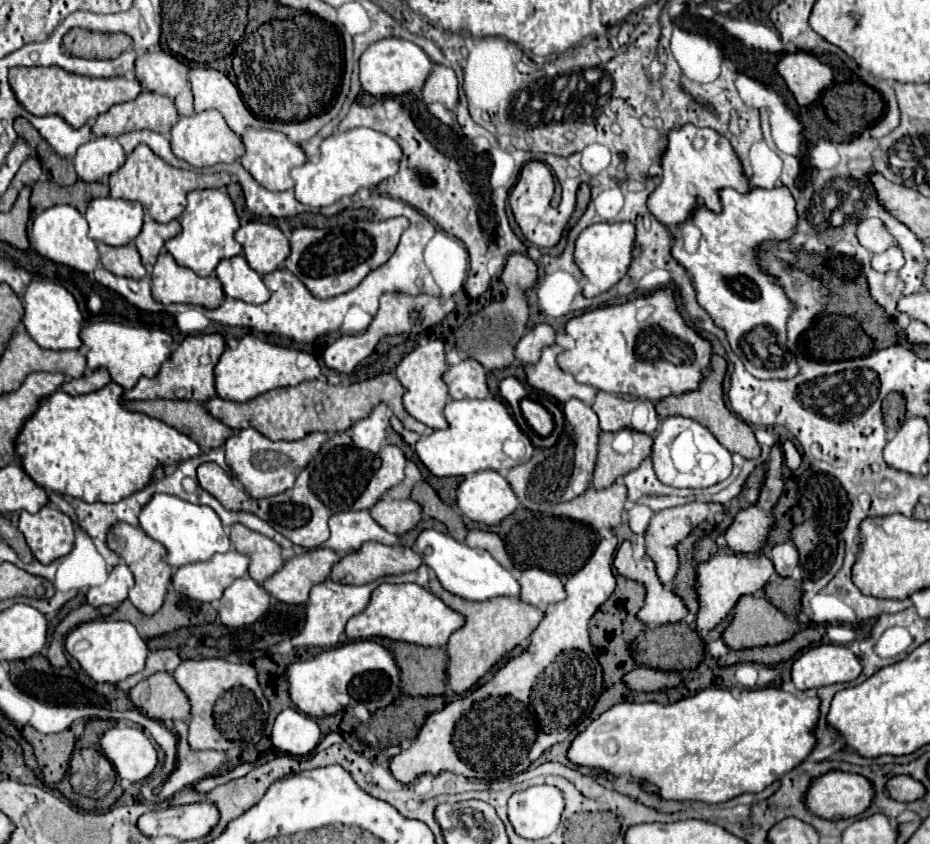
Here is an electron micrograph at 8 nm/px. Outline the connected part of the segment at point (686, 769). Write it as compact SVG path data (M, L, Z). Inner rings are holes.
M766 687L766 689L744 689L740 697L734 697L730 691L726 689L704 689L692 697L680 699L674 705L658 705L658 703L618 703L612 709L608 709L606 713L602 713L598 719L594 719L586 731L582 731L580 735L576 735L576 739L570 743L568 747L568 761L580 767L590 767L590 769L600 769L604 773L610 773L614 777L618 775L630 775L630 779L634 779L636 783L650 783L658 789L658 797L666 799L666 801L702 801L702 803L724 803L736 795L742 793L758 793L762 789L766 789L770 783L774 783L776 779L780 779L784 773L792 771L814 747L814 737L810 735L810 729L816 725L818 721L818 705L820 699L816 695L806 695L806 693L784 693L776 687Z

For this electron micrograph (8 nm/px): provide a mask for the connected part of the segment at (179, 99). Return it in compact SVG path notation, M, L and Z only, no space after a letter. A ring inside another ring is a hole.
M164 51L144 53L136 59L136 77L142 89L170 97L182 117L194 113L194 95L188 83L188 69L172 55Z

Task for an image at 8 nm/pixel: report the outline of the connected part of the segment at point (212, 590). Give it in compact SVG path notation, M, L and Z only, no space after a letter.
M232 549L224 555L214 555L210 561L178 567L172 575L172 585L178 593L190 599L212 603L220 599L228 583L248 573L248 565L248 555Z

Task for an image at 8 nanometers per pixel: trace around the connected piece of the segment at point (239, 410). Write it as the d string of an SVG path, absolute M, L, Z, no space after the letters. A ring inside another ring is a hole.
M382 373L374 379L354 383L350 387L330 385L324 379L302 381L300 385L294 385L294 387L280 387L274 391L266 391L244 403L212 397L206 407L212 417L216 417L218 421L226 423L232 429L252 427L272 441L298 441L314 431L320 431L320 433L348 431L354 423L358 423L360 419L366 419L378 403L386 403L392 409L392 413L404 423L404 427L420 435L432 435L430 427L426 427L424 423L420 423L418 419L406 413L402 405L402 395L404 395L404 387L396 379L396 375Z

